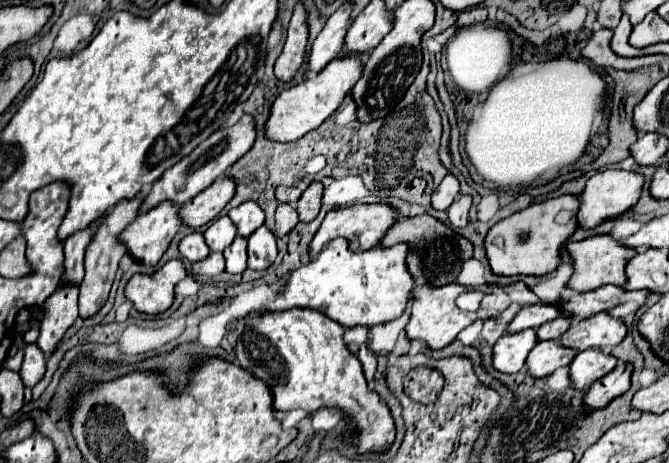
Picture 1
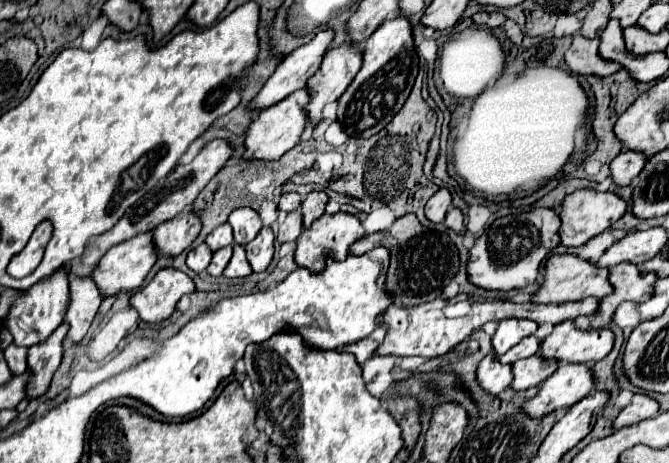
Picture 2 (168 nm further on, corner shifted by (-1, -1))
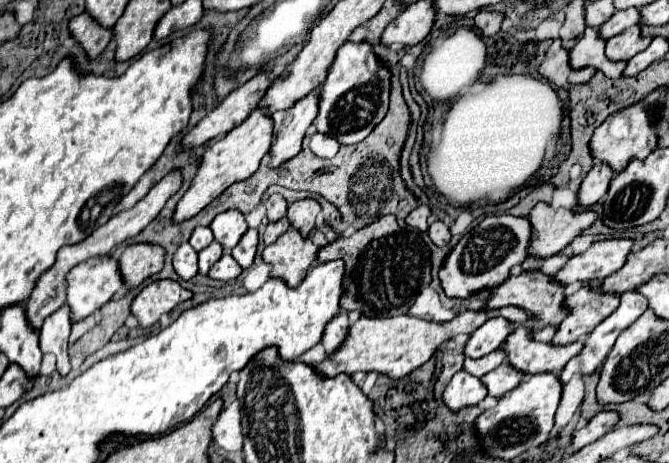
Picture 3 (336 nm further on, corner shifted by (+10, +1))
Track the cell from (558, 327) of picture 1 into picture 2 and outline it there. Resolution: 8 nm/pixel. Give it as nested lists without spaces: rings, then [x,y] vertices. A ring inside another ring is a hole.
[[[528,336],[524,340],[520,340],[516,346],[512,346],[512,350],[502,354],[498,360],[502,364],[514,364],[520,358],[530,358],[530,356],[534,356],[538,352],[538,344],[540,344],[540,340],[536,336]]]

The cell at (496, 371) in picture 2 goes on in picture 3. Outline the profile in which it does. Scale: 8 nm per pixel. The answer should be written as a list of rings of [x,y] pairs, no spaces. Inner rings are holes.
[[[459,370],[449,386],[445,388],[445,404],[451,408],[451,410],[459,410],[459,408],[465,408],[465,406],[473,406],[473,404],[479,404],[483,398],[487,396],[487,388],[485,384],[481,382],[481,378],[465,372],[465,370]]]

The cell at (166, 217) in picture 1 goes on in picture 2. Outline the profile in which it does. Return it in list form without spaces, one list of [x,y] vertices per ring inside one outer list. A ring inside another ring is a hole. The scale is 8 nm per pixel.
[[[152,232],[146,234],[138,234],[126,242],[120,242],[116,246],[112,246],[102,260],[98,262],[98,268],[94,268],[92,272],[92,280],[96,282],[96,288],[100,290],[102,298],[110,298],[110,296],[118,296],[122,292],[134,292],[140,288],[140,284],[144,282],[146,274],[150,272],[150,268],[156,262],[156,248],[152,244]]]

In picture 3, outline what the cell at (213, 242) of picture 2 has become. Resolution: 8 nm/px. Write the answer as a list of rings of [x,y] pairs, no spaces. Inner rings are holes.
[[[199,226],[199,228],[195,228],[195,232],[193,232],[193,236],[191,236],[189,244],[191,244],[197,252],[201,252],[201,250],[203,250],[203,248],[207,248],[213,240],[215,240],[213,230],[211,230],[209,226]]]

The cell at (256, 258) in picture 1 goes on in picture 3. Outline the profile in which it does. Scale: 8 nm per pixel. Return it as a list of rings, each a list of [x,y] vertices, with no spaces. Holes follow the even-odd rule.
[[[249,228],[245,236],[241,238],[241,242],[233,248],[233,258],[237,260],[241,268],[249,268],[253,264],[255,254],[257,254],[257,244],[259,244],[257,228]]]

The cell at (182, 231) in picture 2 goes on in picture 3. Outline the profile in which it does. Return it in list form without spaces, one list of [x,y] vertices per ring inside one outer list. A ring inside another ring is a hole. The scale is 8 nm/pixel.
[[[129,244],[121,258],[121,274],[125,276],[125,282],[129,282],[129,288],[135,288],[151,274],[157,274],[165,264],[165,248],[159,244]]]

